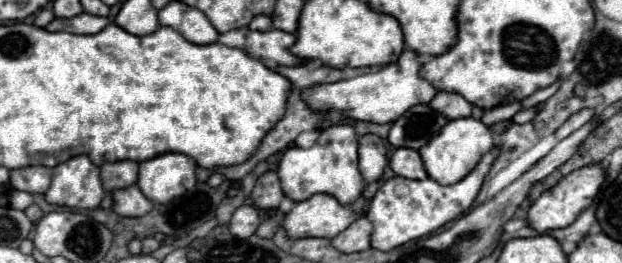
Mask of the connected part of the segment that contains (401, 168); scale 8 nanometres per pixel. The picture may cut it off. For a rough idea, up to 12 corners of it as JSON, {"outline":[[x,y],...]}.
{"outline":[[394,150],[390,168],[410,180],[428,178],[418,150]]}

